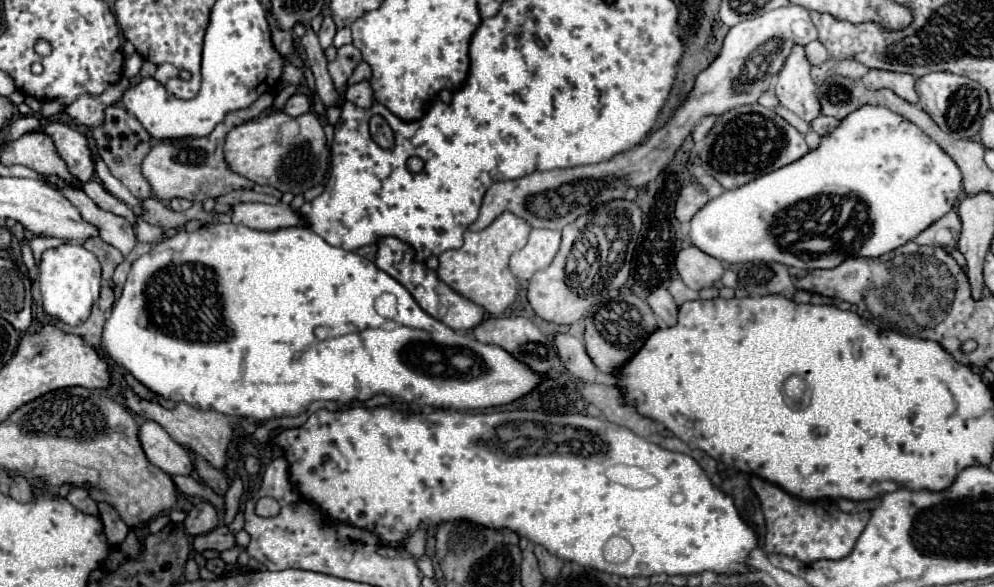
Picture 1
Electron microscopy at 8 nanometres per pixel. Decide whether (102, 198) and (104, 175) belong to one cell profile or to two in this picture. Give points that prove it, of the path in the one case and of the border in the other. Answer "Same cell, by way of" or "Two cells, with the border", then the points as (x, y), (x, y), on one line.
Two cells, with the border (95, 178), (100, 181), (107, 192), (110, 192), (113, 196), (127, 204), (129, 208), (132, 208), (138, 217)

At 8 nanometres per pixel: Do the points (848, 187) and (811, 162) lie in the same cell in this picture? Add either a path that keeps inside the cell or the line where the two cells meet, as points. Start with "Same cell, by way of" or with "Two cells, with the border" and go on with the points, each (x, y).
Same cell, by way of (829, 177)

